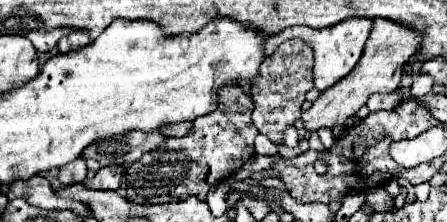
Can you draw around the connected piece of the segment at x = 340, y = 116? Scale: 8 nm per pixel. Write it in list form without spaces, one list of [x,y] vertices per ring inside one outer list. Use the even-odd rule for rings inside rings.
[[[375,19],[373,21],[371,35],[367,39],[367,45],[365,45],[365,51],[363,51],[361,59],[359,59],[359,63],[355,65],[355,69],[347,77],[343,77],[333,87],[325,89],[319,95],[319,99],[313,103],[313,107],[303,113],[303,117],[301,117],[303,127],[309,133],[315,133],[315,131],[319,131],[323,127],[333,129],[337,125],[343,125],[351,115],[355,115],[367,103],[369,95],[397,91],[403,65],[417,51],[419,41],[421,39],[419,39],[419,35],[413,29],[407,29],[403,25],[397,25],[395,21]]]

